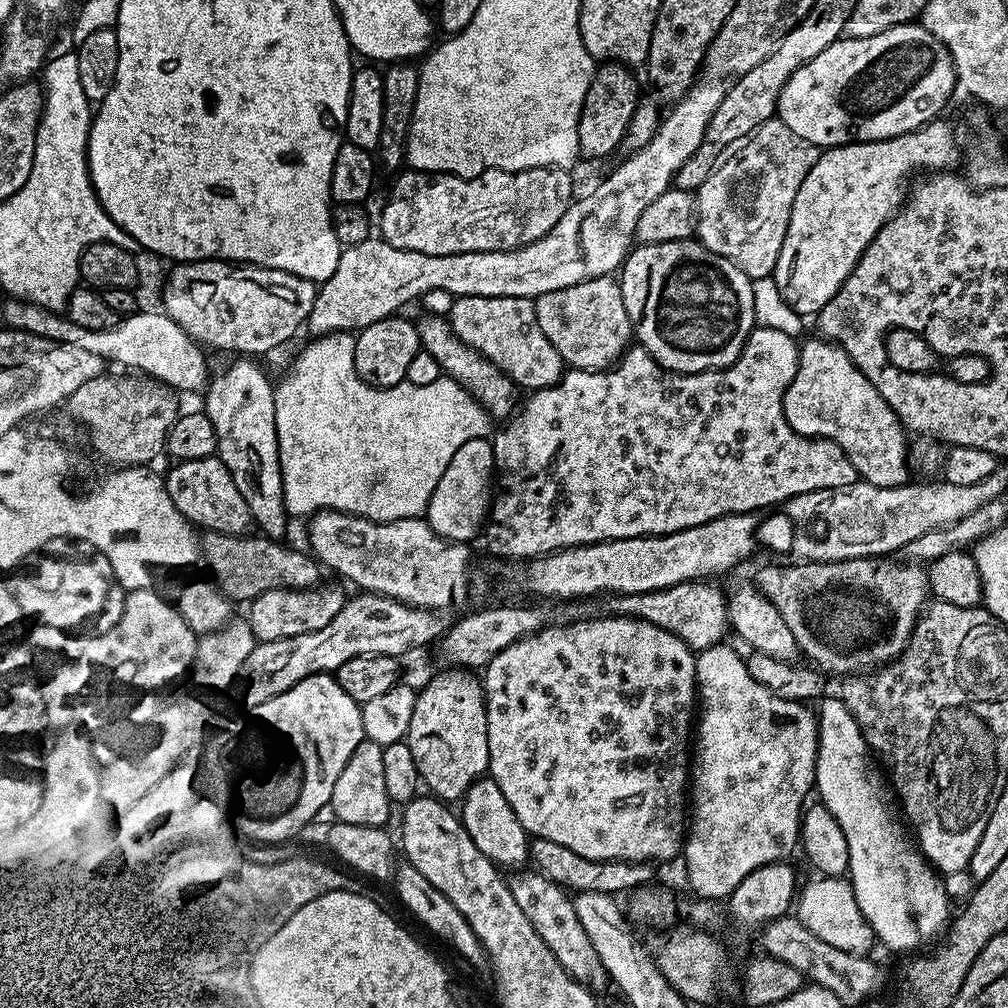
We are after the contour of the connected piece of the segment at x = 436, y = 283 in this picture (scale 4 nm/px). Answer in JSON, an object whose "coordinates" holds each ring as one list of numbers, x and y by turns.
{"coordinates":[[704,78,693,84,684,96,675,101,673,108,676,109,663,117,663,126,657,127,650,142,628,154,632,156,626,157,593,192,586,193,581,200,580,197,573,199,566,214,562,214,558,220,558,226,554,226,554,230,547,232,538,242,514,250,470,254,418,254,414,250,390,246,390,242,382,238,369,238,344,248,338,258,338,270,334,270,334,274,330,274,330,278,319,285,316,301,306,321,307,331,312,331,313,337,325,336,328,332,355,333,382,318,399,313,403,304,411,300,419,301,430,290,446,290,454,298,481,296,532,300,542,294,550,294,550,290,566,290,566,286,578,286,578,282,612,276,634,247,638,220,642,218,646,206,650,206,654,198,673,187,678,170,682,170,694,150,702,146,706,126,710,126,710,118,714,118,714,110,718,110,725,91,725,81,720,78]]}

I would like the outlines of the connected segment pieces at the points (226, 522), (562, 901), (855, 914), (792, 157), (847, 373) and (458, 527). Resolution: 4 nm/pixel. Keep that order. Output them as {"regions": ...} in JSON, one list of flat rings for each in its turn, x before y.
{"regions":[[[219,456,182,460,171,466,173,468,166,472,170,502,174,502,189,524,200,530,221,532,227,536,247,536,253,531,250,506,246,506,246,498,242,498,238,486,234,486,234,478,230,478,230,470,226,470]],[[520,870,515,873,516,877,508,880,508,889,513,892,513,896,518,906,522,906,522,914,526,914,526,918,530,918,530,926,534,926,534,930,538,930,538,938,542,938,542,942,546,942,546,946,550,946,550,954,554,954,554,958,558,958,558,962,573,976,580,984,589,990,597,990,603,984,606,984,606,973,604,966,598,956,598,950,594,950,594,942,590,942,589,935,582,928,582,922,578,920,578,914,574,912,572,905,572,896,569,895,564,888,556,884,548,876,545,876,539,870]],[[820,876,808,885,801,887,798,899,794,904,795,915,806,926,806,930,814,930,822,942,830,942,830,946,838,946,838,950,853,952,859,956,871,953,874,937,872,928,864,920,858,910,858,902,852,893,852,885,847,879,839,876]],[[773,118,753,132,736,151,738,151,736,156,730,160,721,159,715,170,706,178,706,182,702,182,702,186,694,193,696,197,694,236,702,246,706,246,706,250,734,262,738,270,742,270,749,280,754,281,775,273,778,254,786,238,786,226,790,226,790,210,794,206,794,194,798,194,802,178,810,174,810,166,814,166,821,149,798,138,798,134,794,134,794,130,790,130,790,126,783,124,779,118]],[[805,339,805,344,799,345,798,370,784,395,786,422,790,422,799,436,829,440,842,446,863,483,883,488,909,483,910,441,904,425,886,398,874,390,870,378,854,366,846,350,830,340,815,339]],[[491,439,471,440,458,449,458,454,450,458,446,474,438,481,434,494,428,503,426,519,428,525,444,540,472,542,481,535,490,515,494,499,494,450]]]}

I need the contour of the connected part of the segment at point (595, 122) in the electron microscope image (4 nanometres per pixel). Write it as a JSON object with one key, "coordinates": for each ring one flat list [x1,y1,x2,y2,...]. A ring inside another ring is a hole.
{"coordinates":[[604,62,593,71,590,90,586,90,586,98,582,106,582,114,578,124,578,142,580,155,592,160,600,160,608,156,619,144,625,143,628,134,628,123,641,103,640,84,631,67,626,64]]}

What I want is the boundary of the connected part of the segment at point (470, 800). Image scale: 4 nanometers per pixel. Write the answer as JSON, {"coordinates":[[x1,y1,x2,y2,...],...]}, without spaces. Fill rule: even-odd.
{"coordinates":[[490,778,475,780,470,790,466,790,464,799,458,808,458,815,478,850,486,858,492,860,496,866,504,870,507,870,506,868,520,870,529,863,530,837,528,831,522,826,522,822,518,822,518,814,514,814,510,802,506,802,506,794,498,790,498,782]]}

